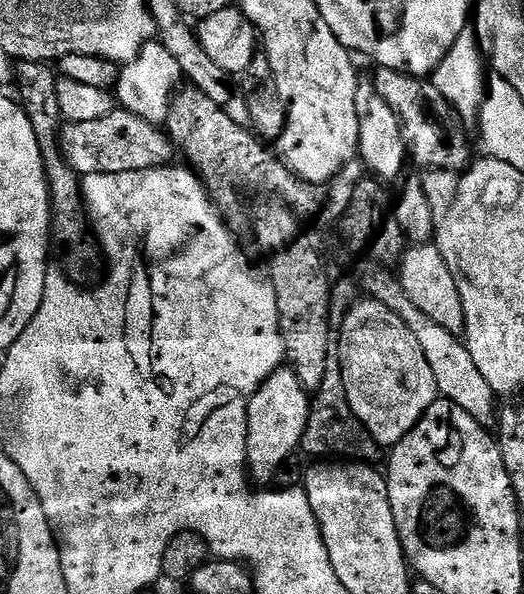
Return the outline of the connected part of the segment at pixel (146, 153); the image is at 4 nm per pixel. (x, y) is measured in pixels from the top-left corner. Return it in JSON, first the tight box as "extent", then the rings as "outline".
{"extent":[60,108,178,174],"outline":[[[113,108],[96,120],[82,123],[65,121],[60,127],[60,152],[76,169],[76,173],[117,174],[134,170],[149,170],[154,166],[167,166],[177,157],[178,147],[172,142],[167,129],[157,123],[136,116],[123,108]]]}

